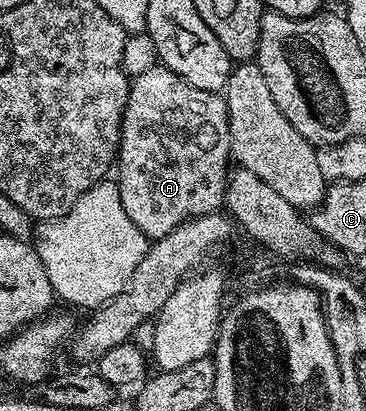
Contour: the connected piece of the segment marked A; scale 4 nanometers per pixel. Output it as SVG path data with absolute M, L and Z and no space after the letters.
M163 65L146 69L146 73L131 80L124 106L124 120L120 123L118 186L130 221L134 221L134 225L138 225L138 229L142 229L150 241L166 237L174 233L178 225L219 212L225 206L224 194L228 188L228 163L231 159L228 106L223 94L194 89L194 85Z

